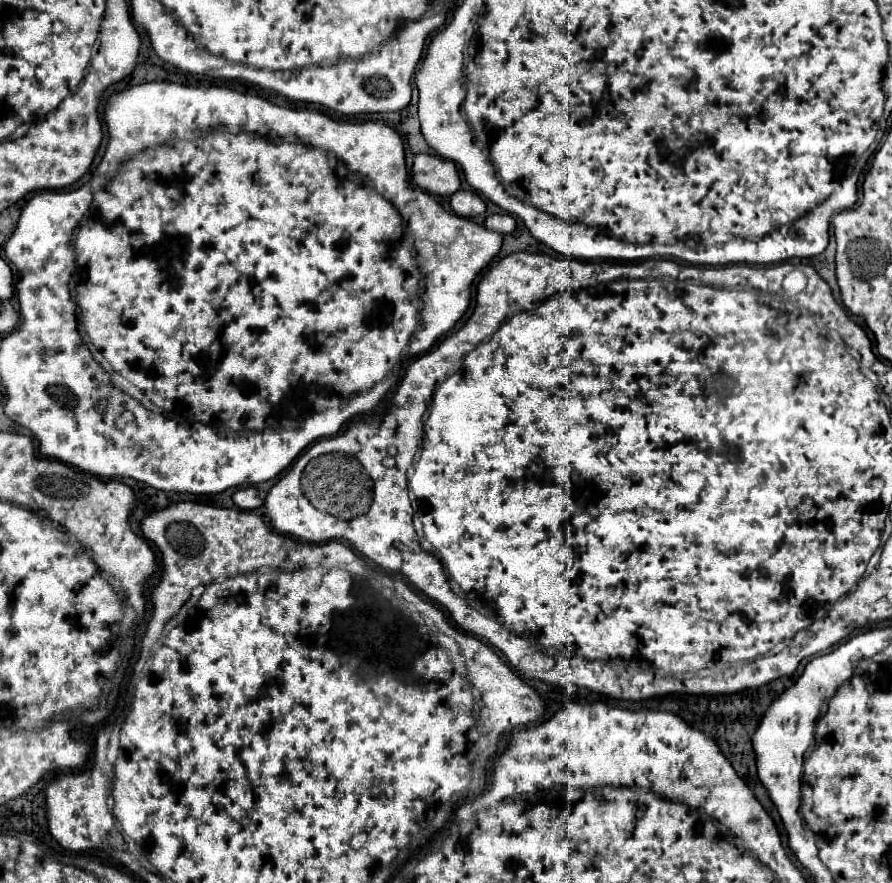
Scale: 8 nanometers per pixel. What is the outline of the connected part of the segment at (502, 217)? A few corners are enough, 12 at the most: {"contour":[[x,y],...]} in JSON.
{"contour":[[506,213],[490,215],[484,225],[490,231],[512,233],[516,227]]}

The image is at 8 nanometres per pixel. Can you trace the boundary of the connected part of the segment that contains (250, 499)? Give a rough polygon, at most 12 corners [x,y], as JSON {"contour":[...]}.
{"contour":[[250,485],[232,495],[240,509],[252,511],[266,493]]}

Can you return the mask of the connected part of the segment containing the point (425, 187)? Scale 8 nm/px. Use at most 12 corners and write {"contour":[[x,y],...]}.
{"contour":[[416,155],[412,187],[442,197],[460,189],[456,165]]}

